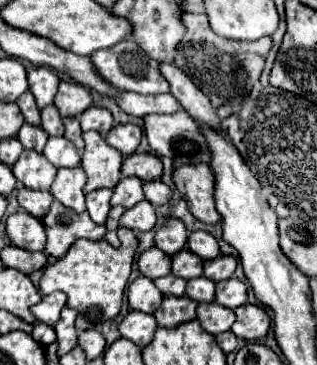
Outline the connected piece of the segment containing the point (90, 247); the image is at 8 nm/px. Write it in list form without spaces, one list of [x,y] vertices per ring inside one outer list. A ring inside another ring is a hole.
[[[118,227],[118,239],[120,247],[114,249],[106,239],[102,241],[90,241],[90,239],[78,239],[72,243],[68,253],[64,257],[58,257],[52,265],[48,265],[40,279],[40,293],[50,295],[54,291],[64,291],[68,295],[68,307],[78,311],[76,317],[76,329],[98,329],[104,321],[114,319],[120,313],[122,307],[122,295],[130,279],[130,269],[134,261],[134,253],[138,249],[138,239],[130,229]],[[88,313],[96,313],[98,319],[90,317]]]

